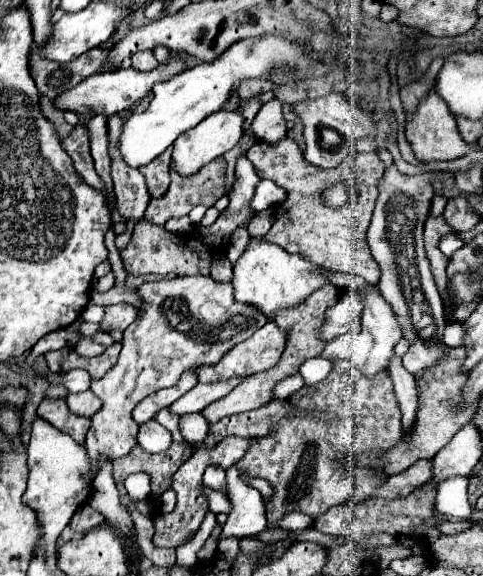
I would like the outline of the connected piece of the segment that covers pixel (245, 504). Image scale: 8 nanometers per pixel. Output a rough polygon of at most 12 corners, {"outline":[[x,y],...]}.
{"outline":[[226,470],[232,510],[220,538],[268,529],[260,492]]}

